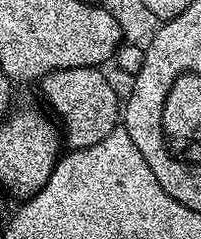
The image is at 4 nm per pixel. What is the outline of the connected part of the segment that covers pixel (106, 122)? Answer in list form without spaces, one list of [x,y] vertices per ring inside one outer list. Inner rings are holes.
[[[68,67],[45,73],[40,78],[45,108],[56,118],[61,136],[70,149],[93,147],[120,125],[120,97],[98,67]]]

